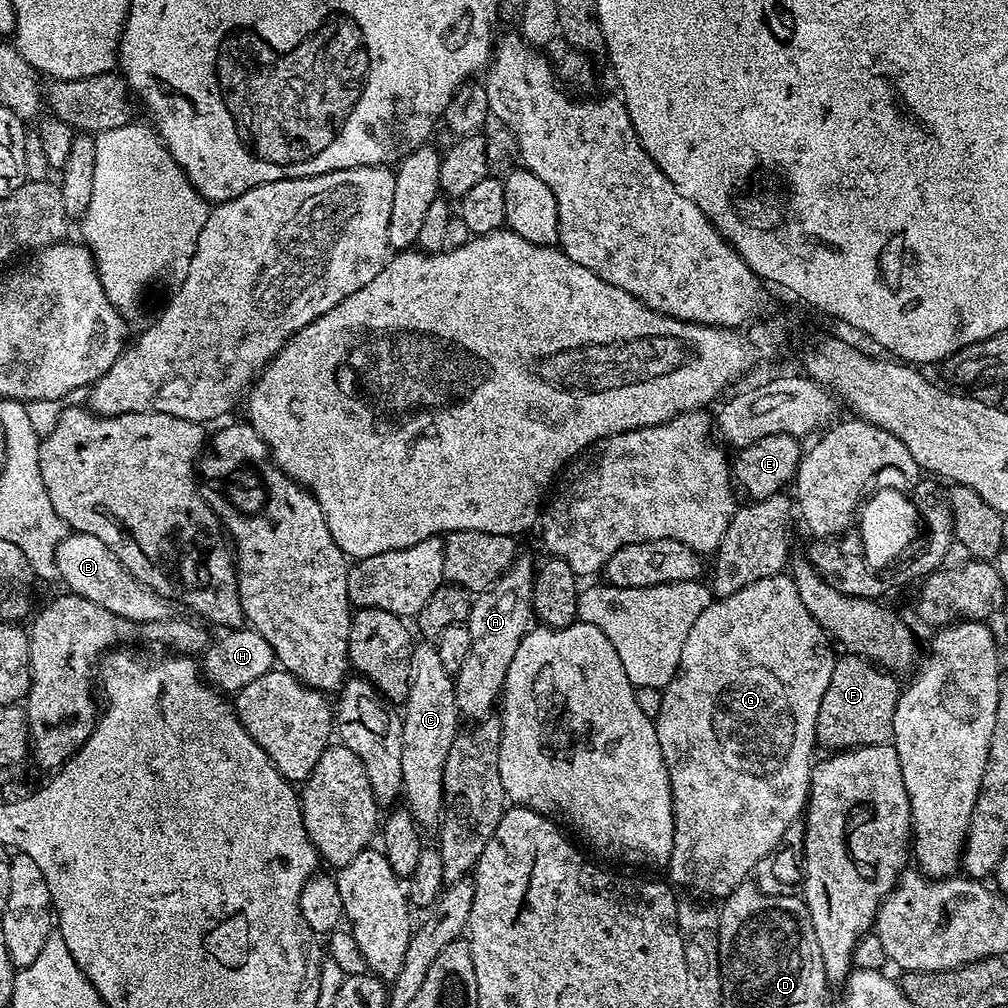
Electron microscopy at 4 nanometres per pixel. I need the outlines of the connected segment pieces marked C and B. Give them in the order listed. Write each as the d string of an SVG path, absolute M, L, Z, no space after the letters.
M420 643L412 649L412 681L408 684L408 699L402 708L402 796L405 801L408 799L406 808L416 823L427 830L439 825L444 811L446 754L450 754L450 746L457 738L456 720L461 719L461 714L456 705L453 673L442 666L435 643Z
M85 532L65 535L56 551L56 571L59 579L64 579L64 584L68 587L65 589L71 595L98 602L98 606L110 610L123 620L131 620L137 626L143 626L153 620L163 620L169 615L169 601L134 579L117 553L111 552L98 538Z

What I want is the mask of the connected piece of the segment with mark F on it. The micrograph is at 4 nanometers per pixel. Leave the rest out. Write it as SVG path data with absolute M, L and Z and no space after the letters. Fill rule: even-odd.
M844 654L837 659L830 686L822 698L816 723L816 743L824 750L865 748L891 741L894 714L900 701L902 684L893 673L859 654Z

